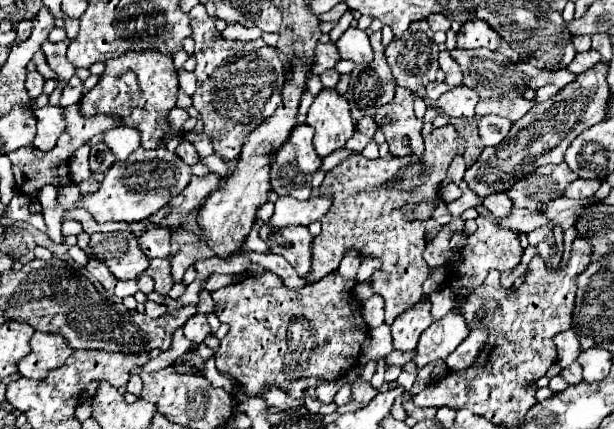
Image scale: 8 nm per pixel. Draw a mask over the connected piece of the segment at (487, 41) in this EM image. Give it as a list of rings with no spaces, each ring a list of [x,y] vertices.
[[[474,20],[468,22],[466,26],[460,28],[458,32],[458,48],[464,50],[474,50],[474,48],[488,48],[492,52],[498,52],[506,58],[510,58],[512,62],[520,62],[522,58],[510,48],[510,44],[506,44],[496,32],[490,30],[490,26],[484,20]]]

